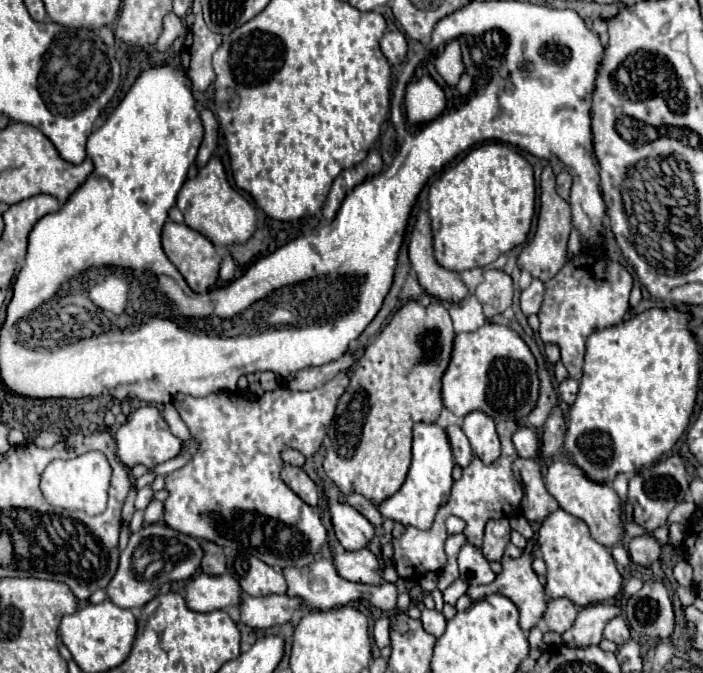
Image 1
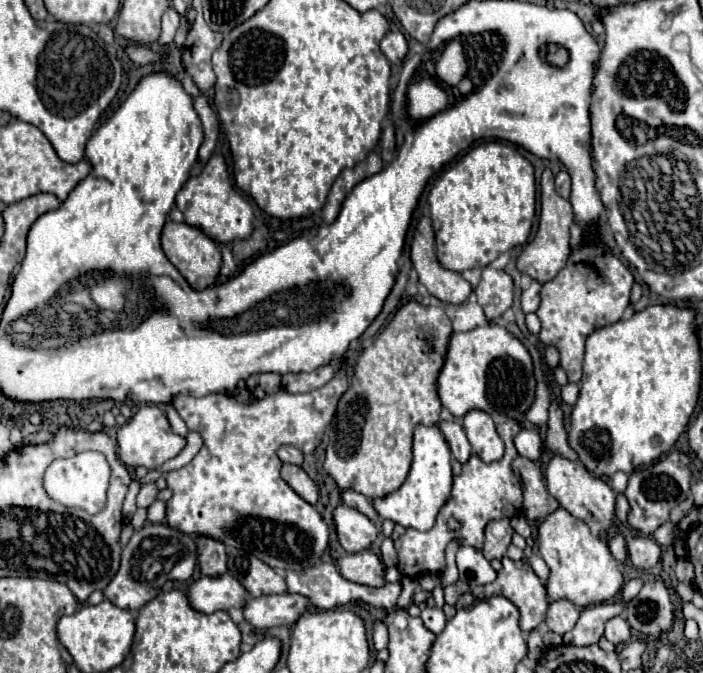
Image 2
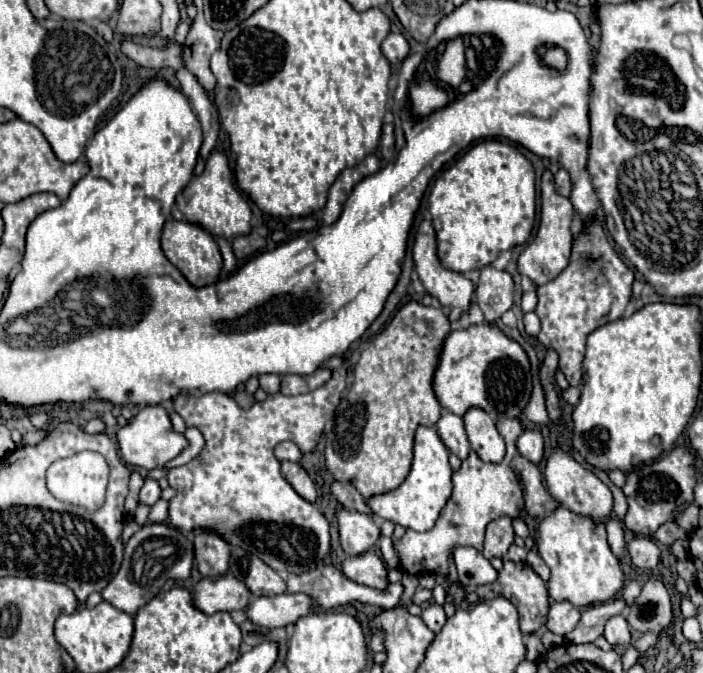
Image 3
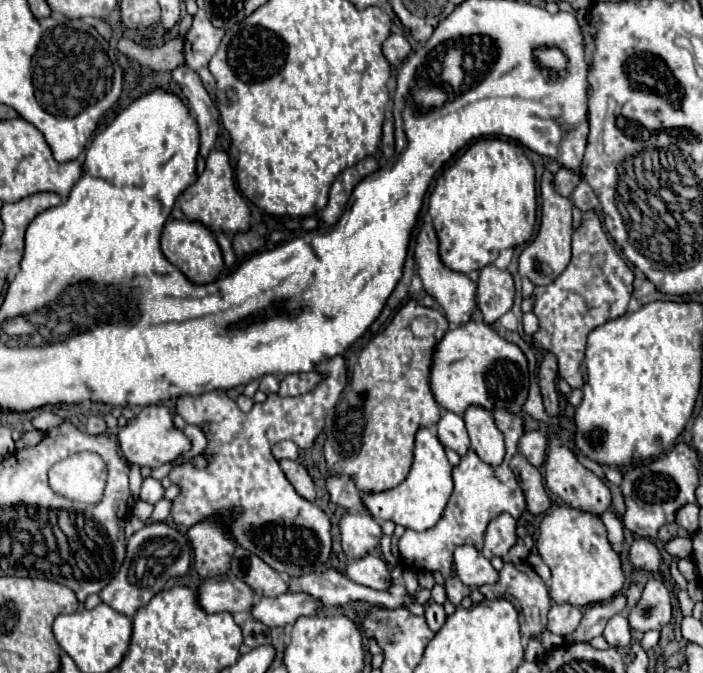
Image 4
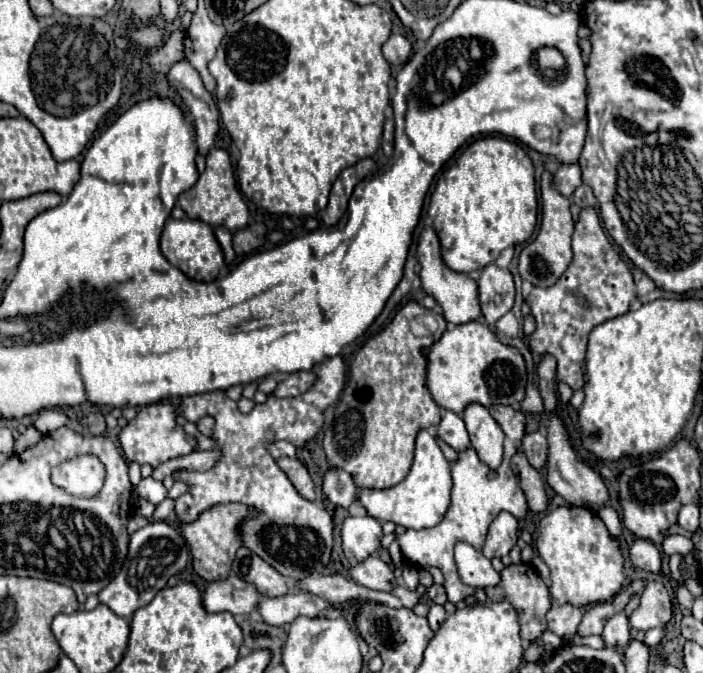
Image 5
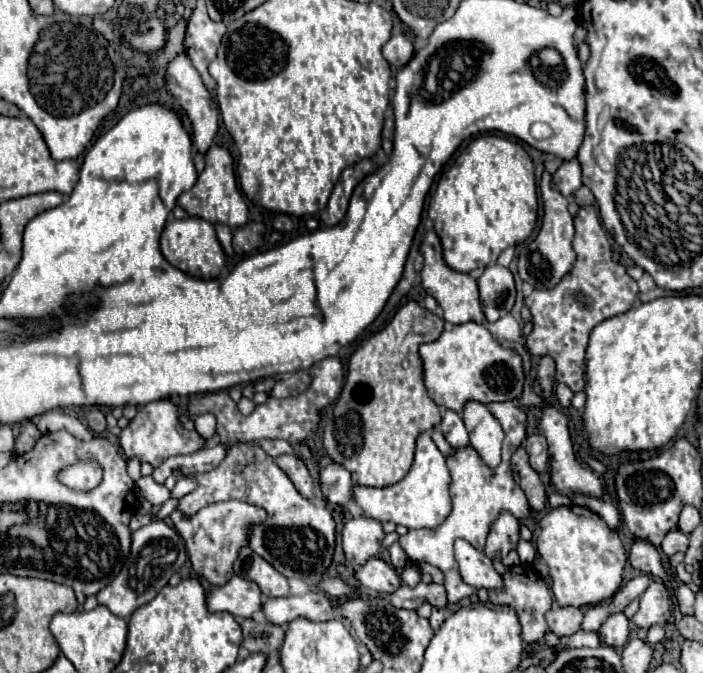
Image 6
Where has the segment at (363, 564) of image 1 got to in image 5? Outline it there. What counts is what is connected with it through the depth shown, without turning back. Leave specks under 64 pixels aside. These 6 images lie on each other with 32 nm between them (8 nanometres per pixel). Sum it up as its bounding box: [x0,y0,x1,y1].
[350,556,396,592]

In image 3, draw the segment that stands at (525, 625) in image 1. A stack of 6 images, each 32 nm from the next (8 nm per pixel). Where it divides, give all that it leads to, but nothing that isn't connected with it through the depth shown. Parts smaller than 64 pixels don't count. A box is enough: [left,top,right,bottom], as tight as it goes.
[476,560,550,636]

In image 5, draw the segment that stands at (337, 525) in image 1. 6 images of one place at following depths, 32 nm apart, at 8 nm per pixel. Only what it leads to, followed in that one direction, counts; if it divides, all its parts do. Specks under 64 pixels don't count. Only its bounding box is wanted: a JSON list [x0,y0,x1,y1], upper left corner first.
[342,516,382,560]

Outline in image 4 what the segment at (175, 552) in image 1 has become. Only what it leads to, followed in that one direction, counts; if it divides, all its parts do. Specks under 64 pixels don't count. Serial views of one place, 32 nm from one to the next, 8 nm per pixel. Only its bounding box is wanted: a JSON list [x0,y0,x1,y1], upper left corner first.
[100,522,192,618]

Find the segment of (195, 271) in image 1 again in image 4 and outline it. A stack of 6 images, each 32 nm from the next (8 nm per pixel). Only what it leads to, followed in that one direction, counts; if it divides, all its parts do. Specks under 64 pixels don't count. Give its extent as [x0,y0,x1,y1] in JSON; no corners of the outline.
[162,220,224,284]

